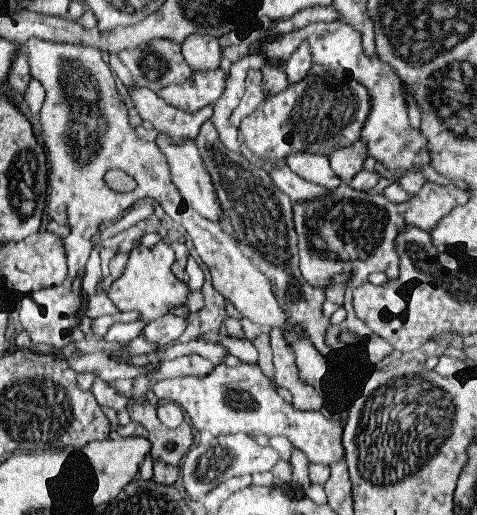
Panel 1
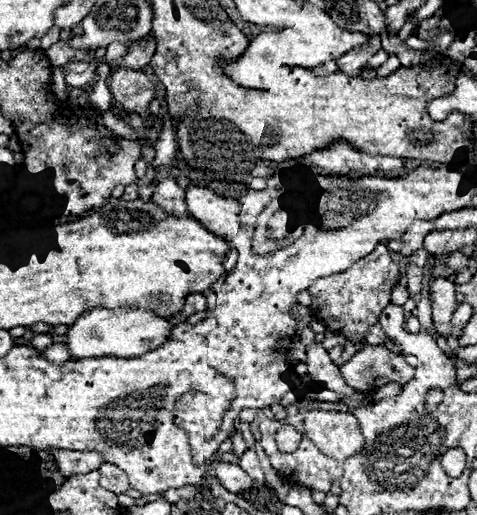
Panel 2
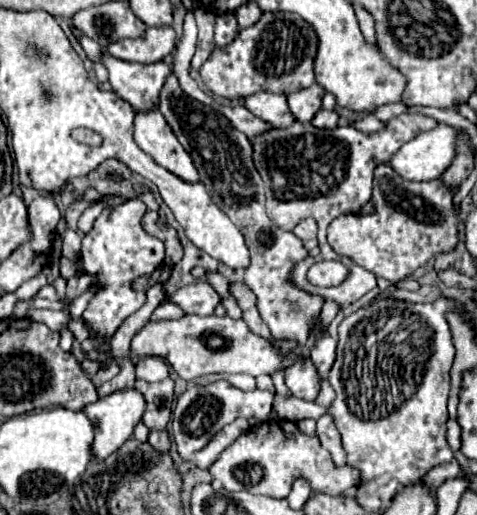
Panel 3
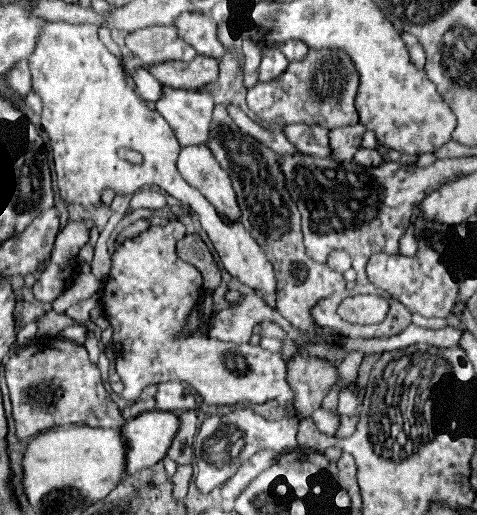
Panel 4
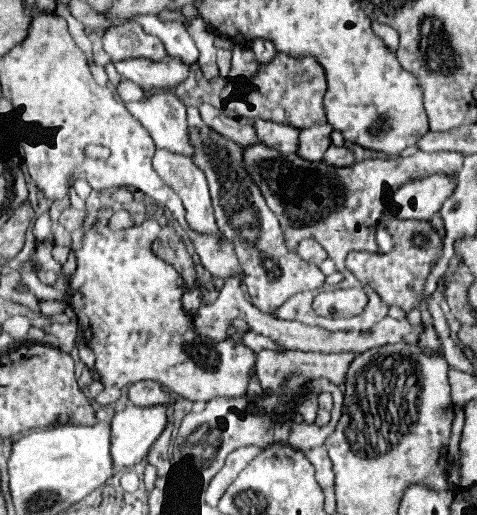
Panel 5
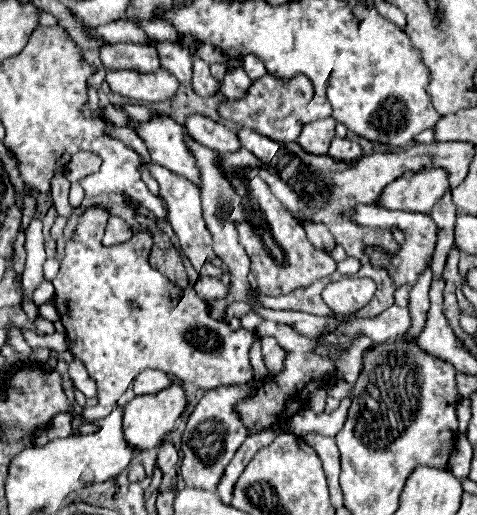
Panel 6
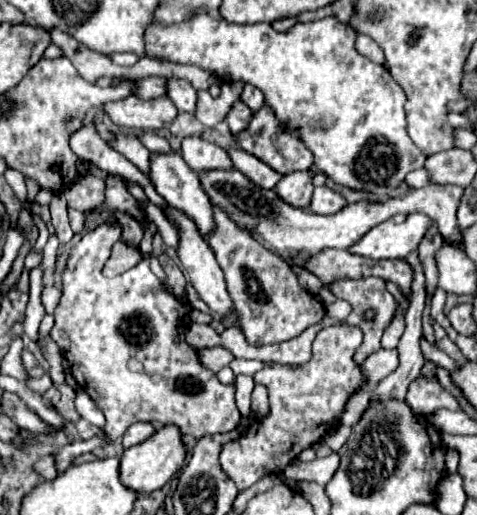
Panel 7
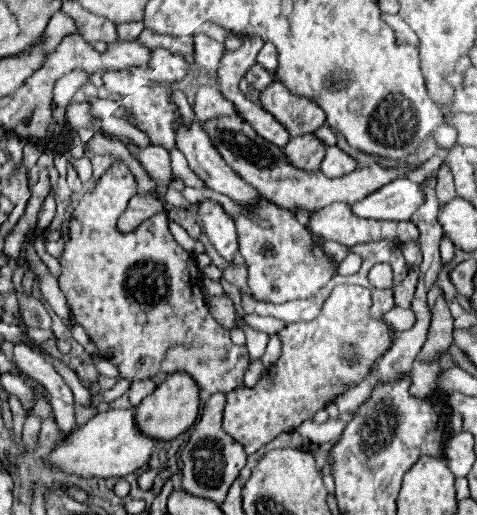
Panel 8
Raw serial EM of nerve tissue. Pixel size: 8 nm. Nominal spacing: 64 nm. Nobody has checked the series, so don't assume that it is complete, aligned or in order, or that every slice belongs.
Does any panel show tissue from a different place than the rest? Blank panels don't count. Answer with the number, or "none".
2

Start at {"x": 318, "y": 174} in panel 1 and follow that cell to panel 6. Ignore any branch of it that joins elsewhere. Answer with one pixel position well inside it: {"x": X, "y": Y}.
{"x": 266, "y": 150}

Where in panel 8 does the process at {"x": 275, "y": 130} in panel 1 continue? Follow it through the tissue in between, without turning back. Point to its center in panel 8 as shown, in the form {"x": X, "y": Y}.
{"x": 299, "y": 116}

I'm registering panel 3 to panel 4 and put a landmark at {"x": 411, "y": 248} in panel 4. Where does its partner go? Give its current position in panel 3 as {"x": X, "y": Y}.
{"x": 374, "y": 211}

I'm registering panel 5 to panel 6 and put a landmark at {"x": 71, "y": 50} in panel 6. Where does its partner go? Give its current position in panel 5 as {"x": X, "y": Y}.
{"x": 79, "y": 38}

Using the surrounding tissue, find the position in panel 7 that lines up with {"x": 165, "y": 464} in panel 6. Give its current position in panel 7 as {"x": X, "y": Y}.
{"x": 158, "y": 514}

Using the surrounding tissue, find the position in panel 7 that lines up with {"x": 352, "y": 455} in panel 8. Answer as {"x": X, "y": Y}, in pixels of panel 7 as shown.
{"x": 344, "y": 497}

